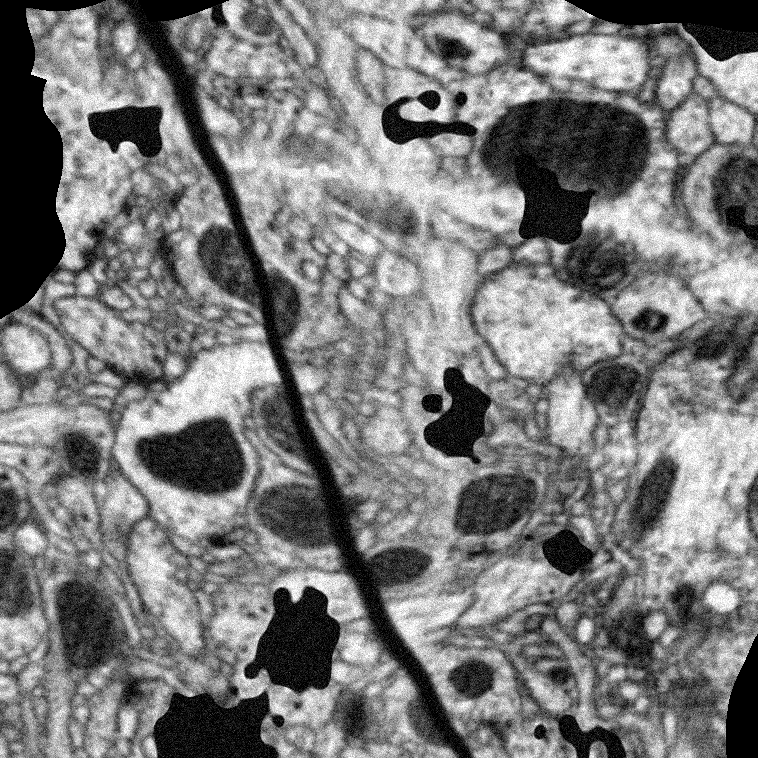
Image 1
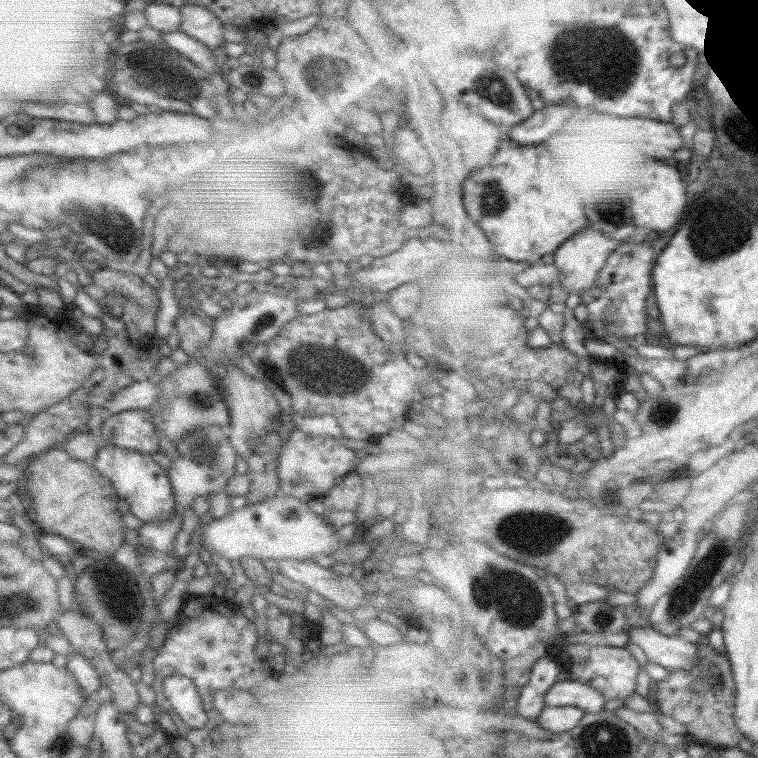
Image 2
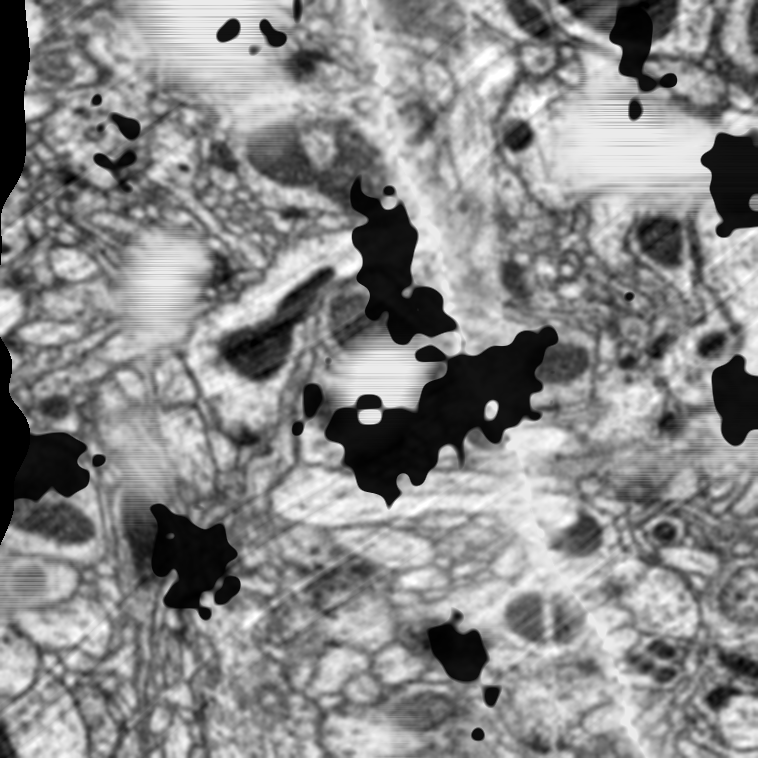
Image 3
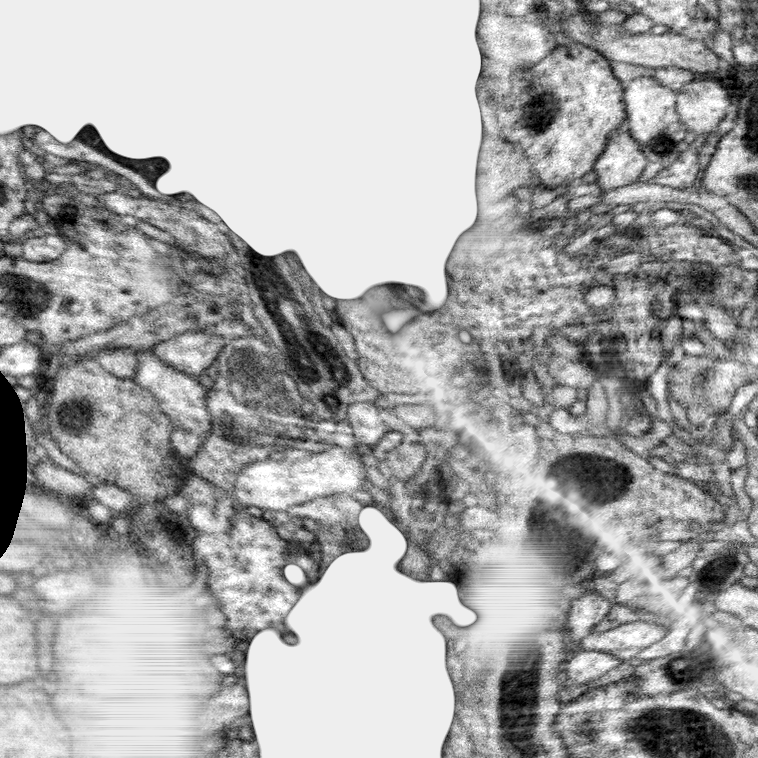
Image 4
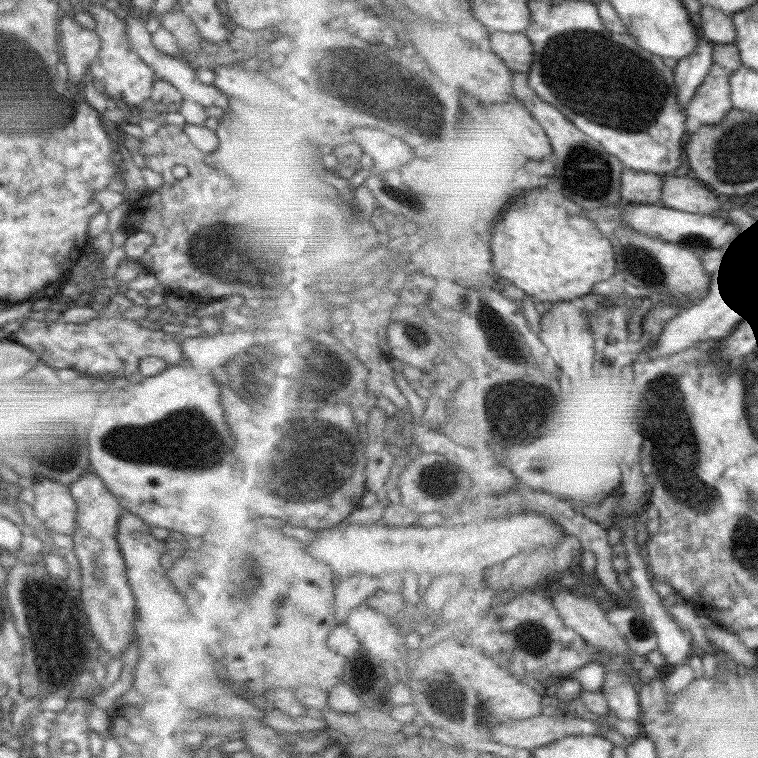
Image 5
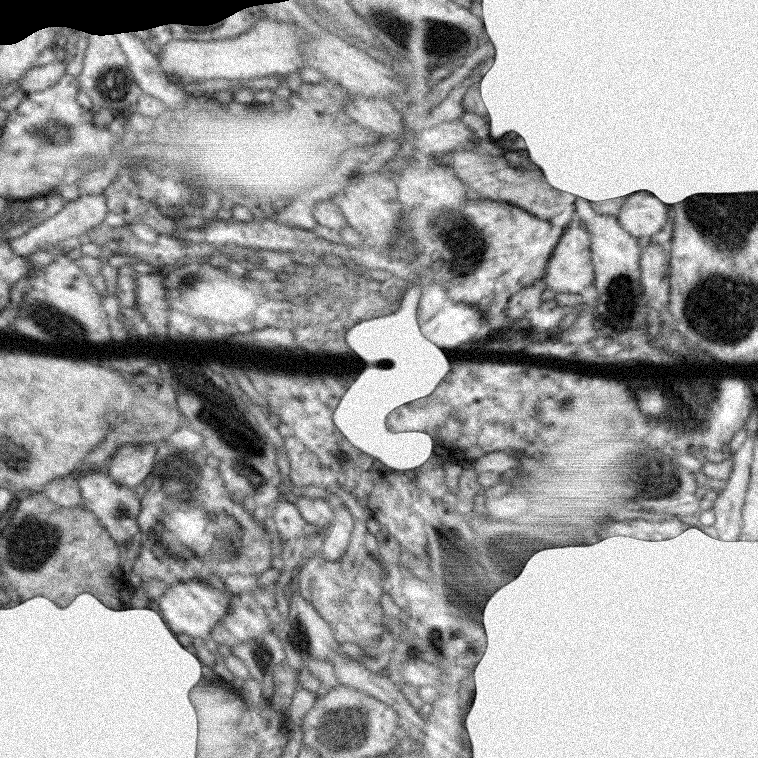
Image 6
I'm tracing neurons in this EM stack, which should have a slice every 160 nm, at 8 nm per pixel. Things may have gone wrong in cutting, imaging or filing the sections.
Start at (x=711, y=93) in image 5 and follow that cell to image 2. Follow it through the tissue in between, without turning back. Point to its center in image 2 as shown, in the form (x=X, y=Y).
(x=690, y=22)

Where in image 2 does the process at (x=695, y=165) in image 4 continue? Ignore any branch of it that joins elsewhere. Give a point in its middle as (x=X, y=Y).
(x=624, y=284)

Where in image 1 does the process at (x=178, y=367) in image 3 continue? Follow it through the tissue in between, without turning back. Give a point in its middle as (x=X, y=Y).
(x=119, y=503)

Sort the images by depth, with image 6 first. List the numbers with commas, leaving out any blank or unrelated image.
6, 4, 2, 3, 1, 5

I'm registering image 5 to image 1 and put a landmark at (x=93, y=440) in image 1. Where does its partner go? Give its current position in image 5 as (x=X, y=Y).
(x=72, y=435)

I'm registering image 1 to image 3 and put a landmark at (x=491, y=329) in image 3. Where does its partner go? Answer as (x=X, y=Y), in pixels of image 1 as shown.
(x=444, y=473)

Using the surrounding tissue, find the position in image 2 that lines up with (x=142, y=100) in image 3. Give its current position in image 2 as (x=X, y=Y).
(x=75, y=170)

